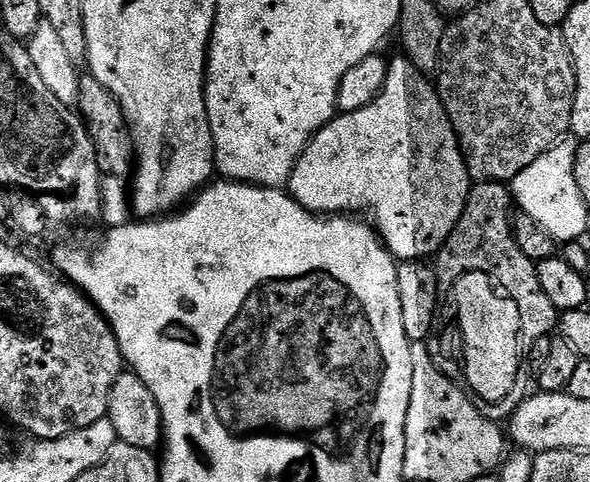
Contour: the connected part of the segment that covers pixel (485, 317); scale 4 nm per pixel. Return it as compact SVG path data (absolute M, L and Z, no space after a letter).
M462 274L455 282L459 289L459 310L463 310L463 334L467 334L467 374L483 398L502 404L515 390L519 378L519 342L523 315L517 304L501 292L489 274Z

